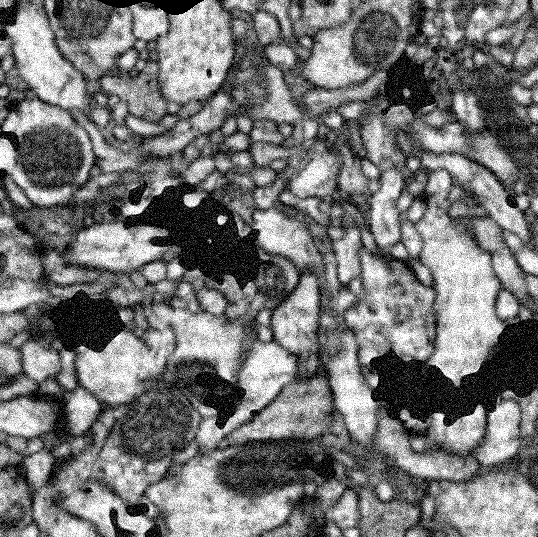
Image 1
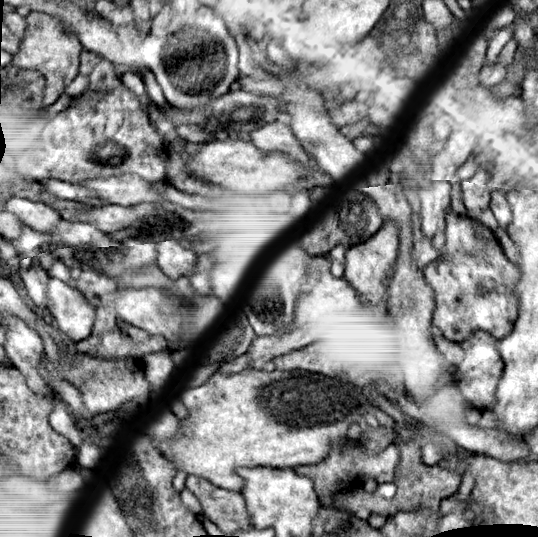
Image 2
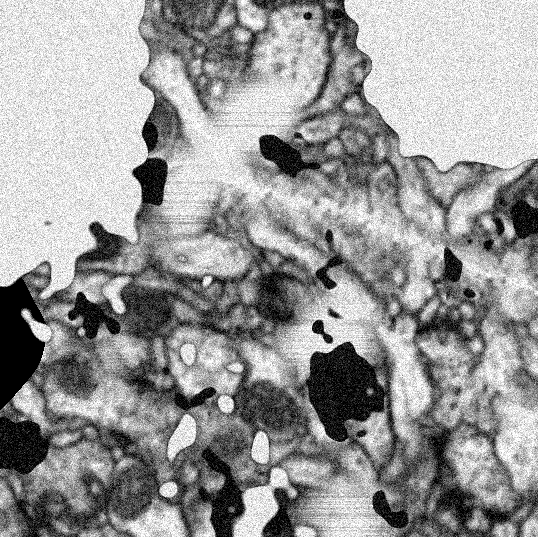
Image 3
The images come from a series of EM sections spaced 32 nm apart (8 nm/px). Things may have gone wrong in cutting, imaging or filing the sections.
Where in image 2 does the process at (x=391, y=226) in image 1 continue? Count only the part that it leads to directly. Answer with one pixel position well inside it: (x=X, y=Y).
(x=460, y=146)

